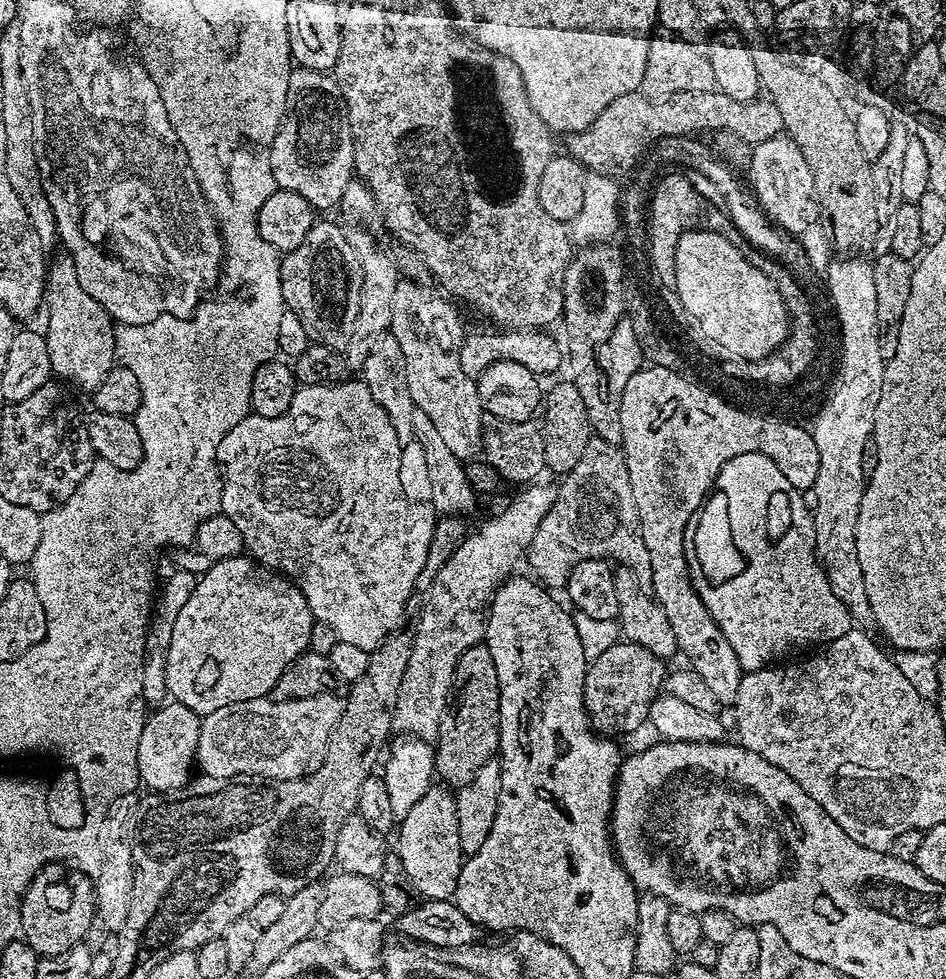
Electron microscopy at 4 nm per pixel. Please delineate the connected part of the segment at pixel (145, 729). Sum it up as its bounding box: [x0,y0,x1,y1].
[136,702,201,792]

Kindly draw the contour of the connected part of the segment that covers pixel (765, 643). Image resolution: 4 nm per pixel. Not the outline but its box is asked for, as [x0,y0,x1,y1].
[690,452,854,672]

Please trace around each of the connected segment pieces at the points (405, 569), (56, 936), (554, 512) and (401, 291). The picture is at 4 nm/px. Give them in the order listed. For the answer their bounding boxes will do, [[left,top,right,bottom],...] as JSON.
[[216,378,438,650],[19,862,96,957],[526,434,652,590],[390,279,482,462]]

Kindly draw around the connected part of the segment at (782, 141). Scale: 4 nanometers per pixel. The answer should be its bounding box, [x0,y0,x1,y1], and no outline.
[746,134,817,234]

